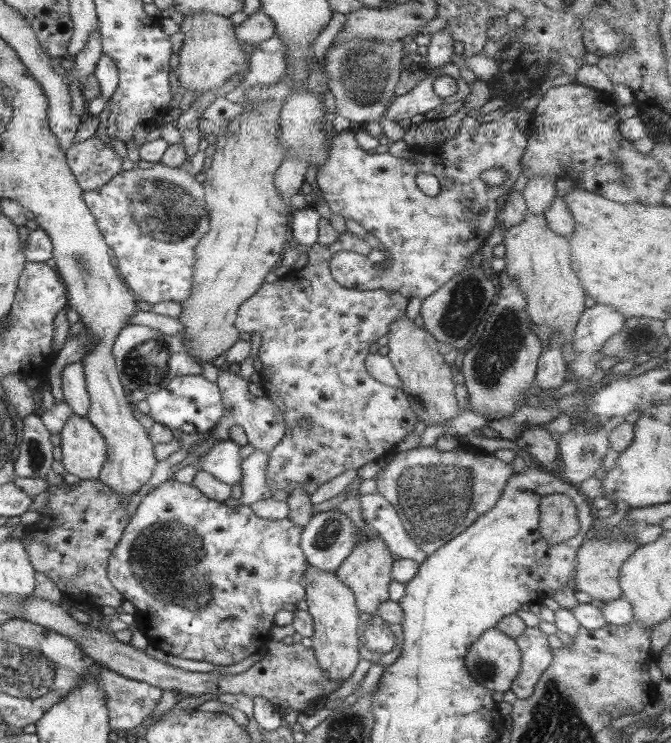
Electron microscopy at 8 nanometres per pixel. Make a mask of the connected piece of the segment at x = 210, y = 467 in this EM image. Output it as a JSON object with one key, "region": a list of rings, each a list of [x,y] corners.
{"region":[[[232,439],[219,441],[201,454],[194,462],[198,471],[212,474],[219,482],[230,487],[242,483],[242,461],[240,445],[234,444]]]}

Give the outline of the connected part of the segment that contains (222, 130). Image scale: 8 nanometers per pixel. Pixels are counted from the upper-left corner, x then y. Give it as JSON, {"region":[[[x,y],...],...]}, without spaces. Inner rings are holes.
{"region":[[[216,96],[214,102],[210,103],[203,115],[199,118],[201,133],[211,133],[222,137],[227,132],[227,125],[234,116],[243,114],[244,106],[234,104],[225,97]]]}

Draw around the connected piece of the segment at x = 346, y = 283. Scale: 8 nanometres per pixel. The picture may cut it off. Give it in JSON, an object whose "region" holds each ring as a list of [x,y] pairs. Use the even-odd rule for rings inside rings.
{"region":[[[518,112],[498,113],[487,119],[487,124],[481,127],[483,120],[466,116],[462,120],[459,134],[452,139],[428,148],[414,148],[412,158],[396,158],[388,151],[386,153],[368,154],[356,145],[355,135],[348,130],[331,140],[330,156],[317,172],[317,183],[322,196],[328,202],[329,210],[340,214],[346,220],[358,222],[362,228],[370,232],[384,244],[385,251],[390,252],[389,266],[378,268],[368,260],[368,255],[352,251],[338,251],[330,259],[330,269],[333,280],[347,289],[365,291],[370,289],[398,292],[407,299],[421,298],[433,295],[443,284],[457,276],[471,262],[478,249],[483,248],[494,226],[497,224],[498,205],[496,200],[506,194],[514,186],[520,172],[521,158],[528,147],[528,136],[518,128]],[[484,129],[486,138],[479,138],[478,131]],[[490,168],[501,168],[507,172],[507,178],[502,185],[489,186],[480,177],[482,172]],[[424,172],[438,177],[440,194],[426,196],[416,184],[416,175]]]}

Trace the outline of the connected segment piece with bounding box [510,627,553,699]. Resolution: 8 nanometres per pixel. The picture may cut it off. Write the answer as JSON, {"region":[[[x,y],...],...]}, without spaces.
{"region":[[[526,627],[515,640],[521,652],[521,666],[510,690],[518,699],[525,699],[533,694],[538,679],[550,666],[553,648],[548,643],[548,635],[538,627]]]}

